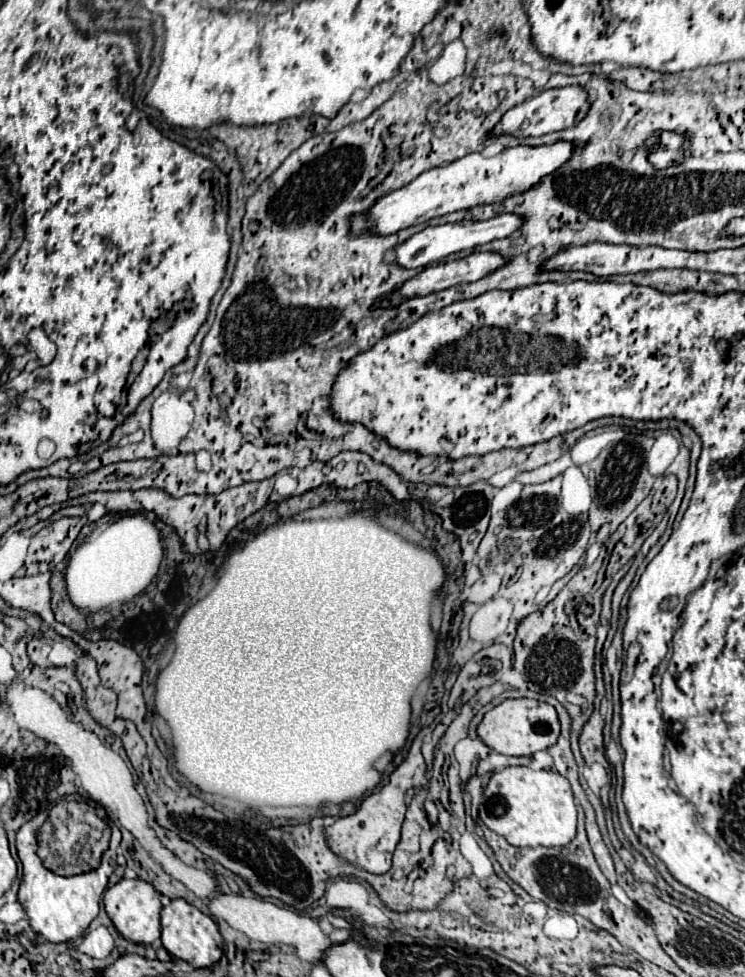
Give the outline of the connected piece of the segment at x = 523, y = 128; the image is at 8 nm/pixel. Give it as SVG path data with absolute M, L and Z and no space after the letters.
M563 87L563 89L545 89L541 95L535 95L515 107L511 107L501 121L491 129L489 137L513 135L513 137L541 137L551 131L561 131L579 123L589 109L587 93L581 87Z

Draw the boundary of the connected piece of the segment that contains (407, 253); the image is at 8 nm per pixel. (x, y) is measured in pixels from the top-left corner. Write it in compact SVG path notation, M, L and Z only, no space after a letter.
M501 213L495 215L489 221L475 221L469 225L463 223L445 223L445 225L437 225L437 227L425 227L421 233L411 235L409 239L405 239L403 243L395 245L395 259L393 263L405 269L417 269L417 267L427 267L431 263L441 261L443 257L451 255L451 253L459 253L465 249L473 249L485 243L491 243L493 239L501 239L501 237L509 237L513 231L517 231L521 227L523 219L517 215L509 215L509 213Z

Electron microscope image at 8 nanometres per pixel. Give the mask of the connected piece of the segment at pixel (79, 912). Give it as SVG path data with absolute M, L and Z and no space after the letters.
M39 813L37 817L29 819L25 825L21 825L21 829L17 831L17 855L21 859L23 865L23 877L21 877L21 887L19 887L19 903L23 905L27 917L29 917L29 925L37 935L43 935L47 941L51 943L67 943L73 941L77 937L81 937L89 923L99 915L99 903L101 903L101 895L107 887L107 879L113 873L113 865L115 865L115 851L121 843L121 831L117 825L111 825L111 845L107 849L107 853L103 855L101 867L85 873L85 875L77 875L77 877L59 877L51 871L47 871L43 867L43 863L37 857L37 835L35 831L39 829L39 825L45 821L45 815Z

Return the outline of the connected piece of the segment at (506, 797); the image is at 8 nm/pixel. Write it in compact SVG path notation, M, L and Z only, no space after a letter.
M505 767L491 775L479 805L479 819L513 847L563 847L575 837L577 807L569 781L557 771Z

